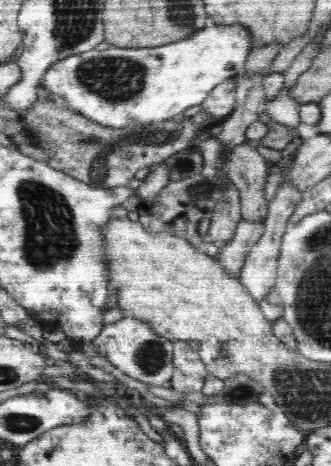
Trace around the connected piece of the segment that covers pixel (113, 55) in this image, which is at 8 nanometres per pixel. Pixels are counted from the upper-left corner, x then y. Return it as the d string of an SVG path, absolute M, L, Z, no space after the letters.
M212 26L198 31L198 35L190 35L190 39L182 39L178 43L170 43L164 47L121 48L110 46L108 49L85 51L69 58L61 59L46 70L43 83L52 94L56 94L67 102L72 111L82 117L108 126L111 129L126 129L130 126L150 126L158 122L168 122L174 115L180 115L206 101L212 89L235 75L242 74L250 51L249 35L246 31L234 31L234 27Z

